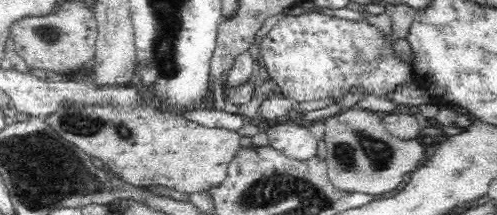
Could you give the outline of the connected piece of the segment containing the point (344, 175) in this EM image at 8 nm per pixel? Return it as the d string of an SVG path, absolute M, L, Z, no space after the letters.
M358 106L325 117L322 139L326 144L328 178L333 187L347 192L363 192L379 198L393 191L418 162L425 161L424 147L417 139L401 139L384 126L382 114Z

